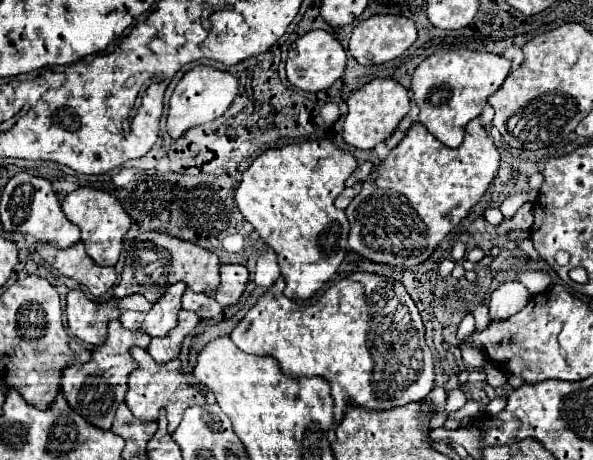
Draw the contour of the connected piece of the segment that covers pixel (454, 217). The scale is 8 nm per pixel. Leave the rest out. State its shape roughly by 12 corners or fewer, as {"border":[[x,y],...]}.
{"border":[[474,118],[460,148],[414,122],[344,210],[350,250],[416,266],[494,180]]}

